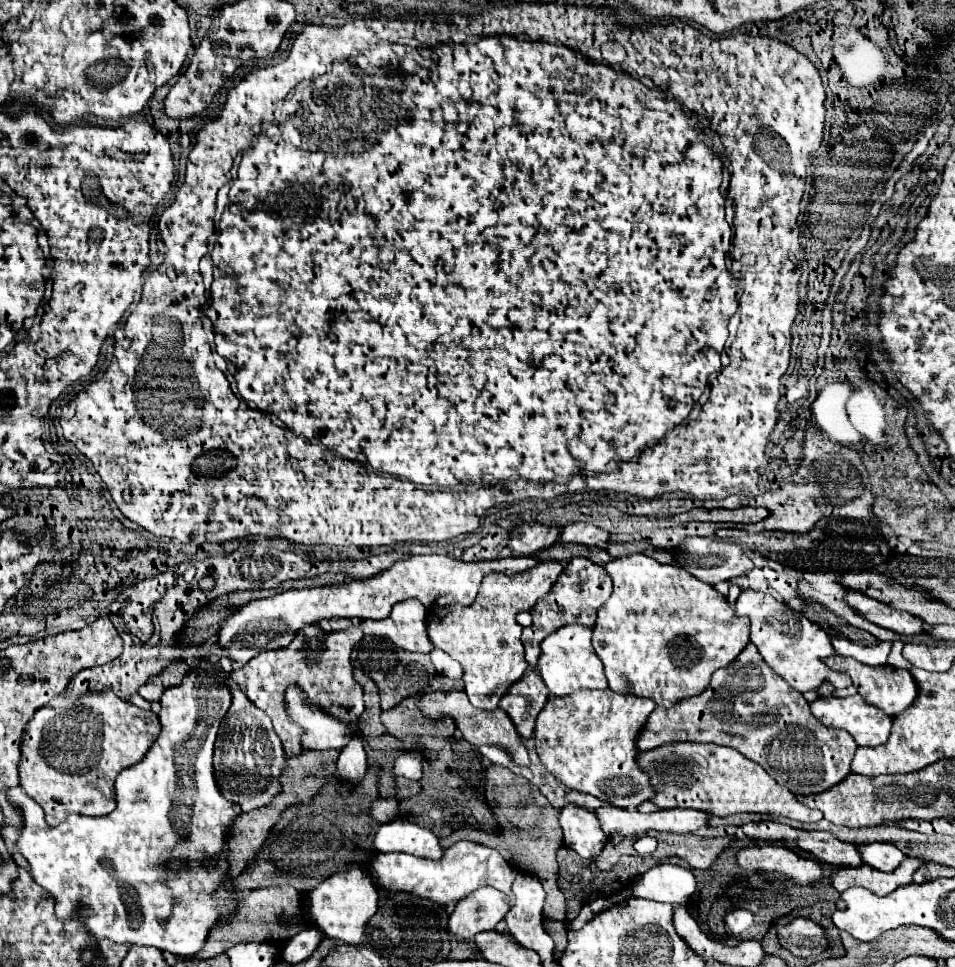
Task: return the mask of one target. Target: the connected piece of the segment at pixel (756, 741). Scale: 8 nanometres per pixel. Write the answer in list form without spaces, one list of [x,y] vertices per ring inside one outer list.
[[[748,643],[746,649],[726,669],[718,669],[710,681],[710,687],[702,691],[698,697],[688,697],[686,701],[678,701],[678,705],[670,709],[656,707],[654,713],[650,713],[646,721],[646,729],[638,733],[640,749],[654,749],[670,741],[702,741],[702,743],[708,741],[708,743],[732,747],[742,755],[746,755],[748,759],[762,765],[772,779],[776,779],[794,795],[820,793],[840,783],[850,773],[850,761],[856,753],[856,741],[850,737],[850,733],[842,729],[824,727],[810,713],[808,701],[802,697],[802,693],[786,685],[786,681],[782,681],[768,665],[764,665],[762,655],[752,643]]]

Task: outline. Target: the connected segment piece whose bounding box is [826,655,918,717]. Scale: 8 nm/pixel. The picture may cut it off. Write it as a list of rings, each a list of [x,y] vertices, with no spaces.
[[[840,655],[828,657],[826,667],[834,669],[838,673],[850,675],[852,685],[856,687],[858,695],[862,695],[862,699],[866,699],[868,705],[874,705],[876,709],[884,711],[888,717],[896,717],[898,713],[906,711],[910,707],[910,703],[916,701],[916,697],[918,697],[918,685],[916,685],[914,677],[906,669],[896,669],[896,667],[890,667],[890,665],[870,667],[870,665],[864,665],[864,663],[856,661],[856,659],[840,657]]]

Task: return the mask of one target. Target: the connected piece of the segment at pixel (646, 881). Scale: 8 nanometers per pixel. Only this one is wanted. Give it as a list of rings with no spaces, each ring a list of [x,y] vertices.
[[[662,863],[648,869],[640,885],[632,887],[634,897],[646,897],[664,903],[686,903],[696,891],[696,879],[690,869]]]

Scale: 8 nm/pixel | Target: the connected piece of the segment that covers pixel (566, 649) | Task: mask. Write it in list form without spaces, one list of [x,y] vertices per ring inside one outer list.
[[[562,625],[542,641],[542,655],[534,665],[534,671],[542,677],[552,695],[570,695],[578,689],[606,689],[608,681],[602,669],[602,661],[592,647],[592,629],[586,625]]]

